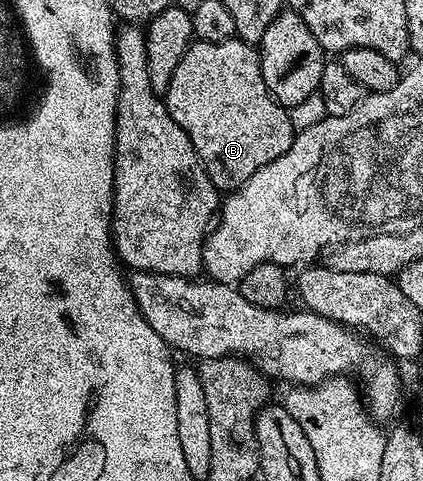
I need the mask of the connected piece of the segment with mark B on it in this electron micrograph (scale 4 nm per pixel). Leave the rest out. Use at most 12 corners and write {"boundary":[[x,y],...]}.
{"boundary":[[194,41],[163,93],[218,192],[294,130],[258,48]]}

